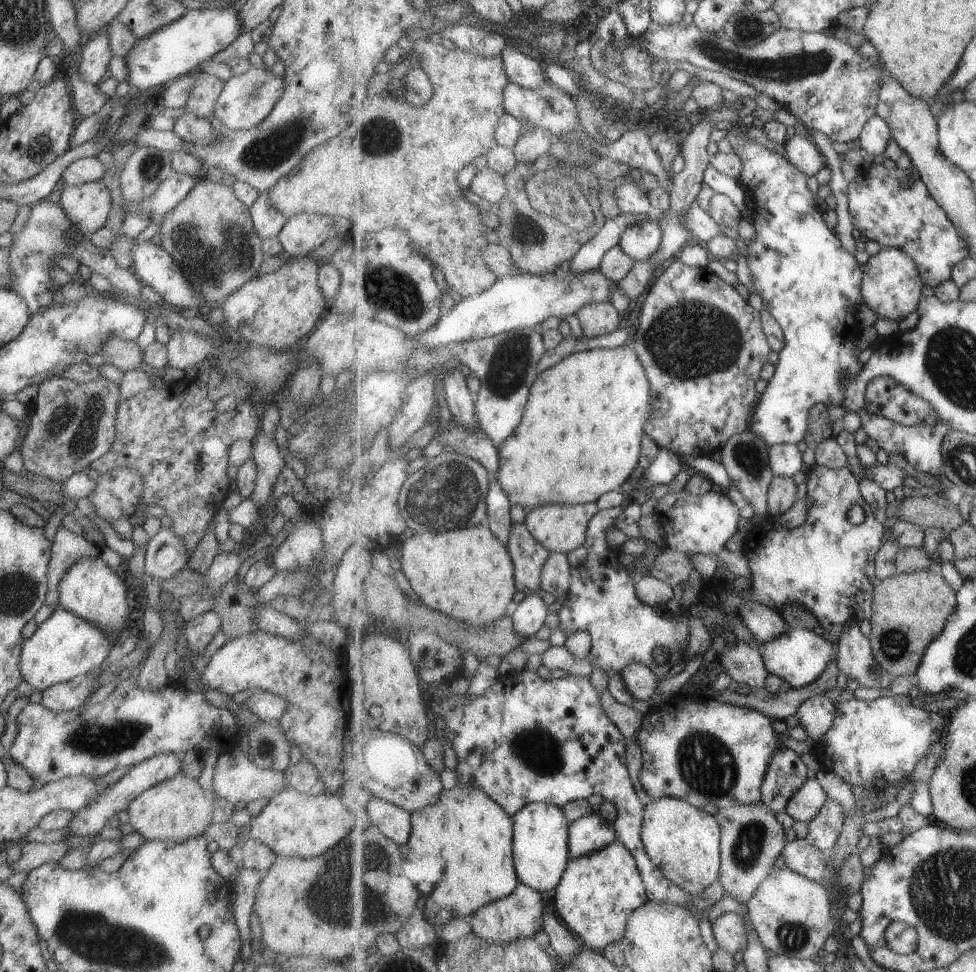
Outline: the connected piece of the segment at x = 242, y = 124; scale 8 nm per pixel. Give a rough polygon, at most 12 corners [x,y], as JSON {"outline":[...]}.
{"outline":[[254,65],[225,82],[210,122],[231,131],[260,124],[285,91]]}

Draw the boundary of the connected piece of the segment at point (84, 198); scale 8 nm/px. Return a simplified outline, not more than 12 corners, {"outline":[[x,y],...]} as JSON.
{"outline":[[103,180],[65,185],[56,197],[68,220],[90,236],[107,223]]}

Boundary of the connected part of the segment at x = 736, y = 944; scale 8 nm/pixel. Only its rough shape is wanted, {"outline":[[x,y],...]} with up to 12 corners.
{"outline":[[726,912],[713,924],[722,949],[749,948],[744,915]]}

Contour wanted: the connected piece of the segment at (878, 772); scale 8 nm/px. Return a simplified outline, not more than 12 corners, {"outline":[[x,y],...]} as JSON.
{"outline":[[838,702],[822,762],[859,795],[914,774],[946,713]]}

